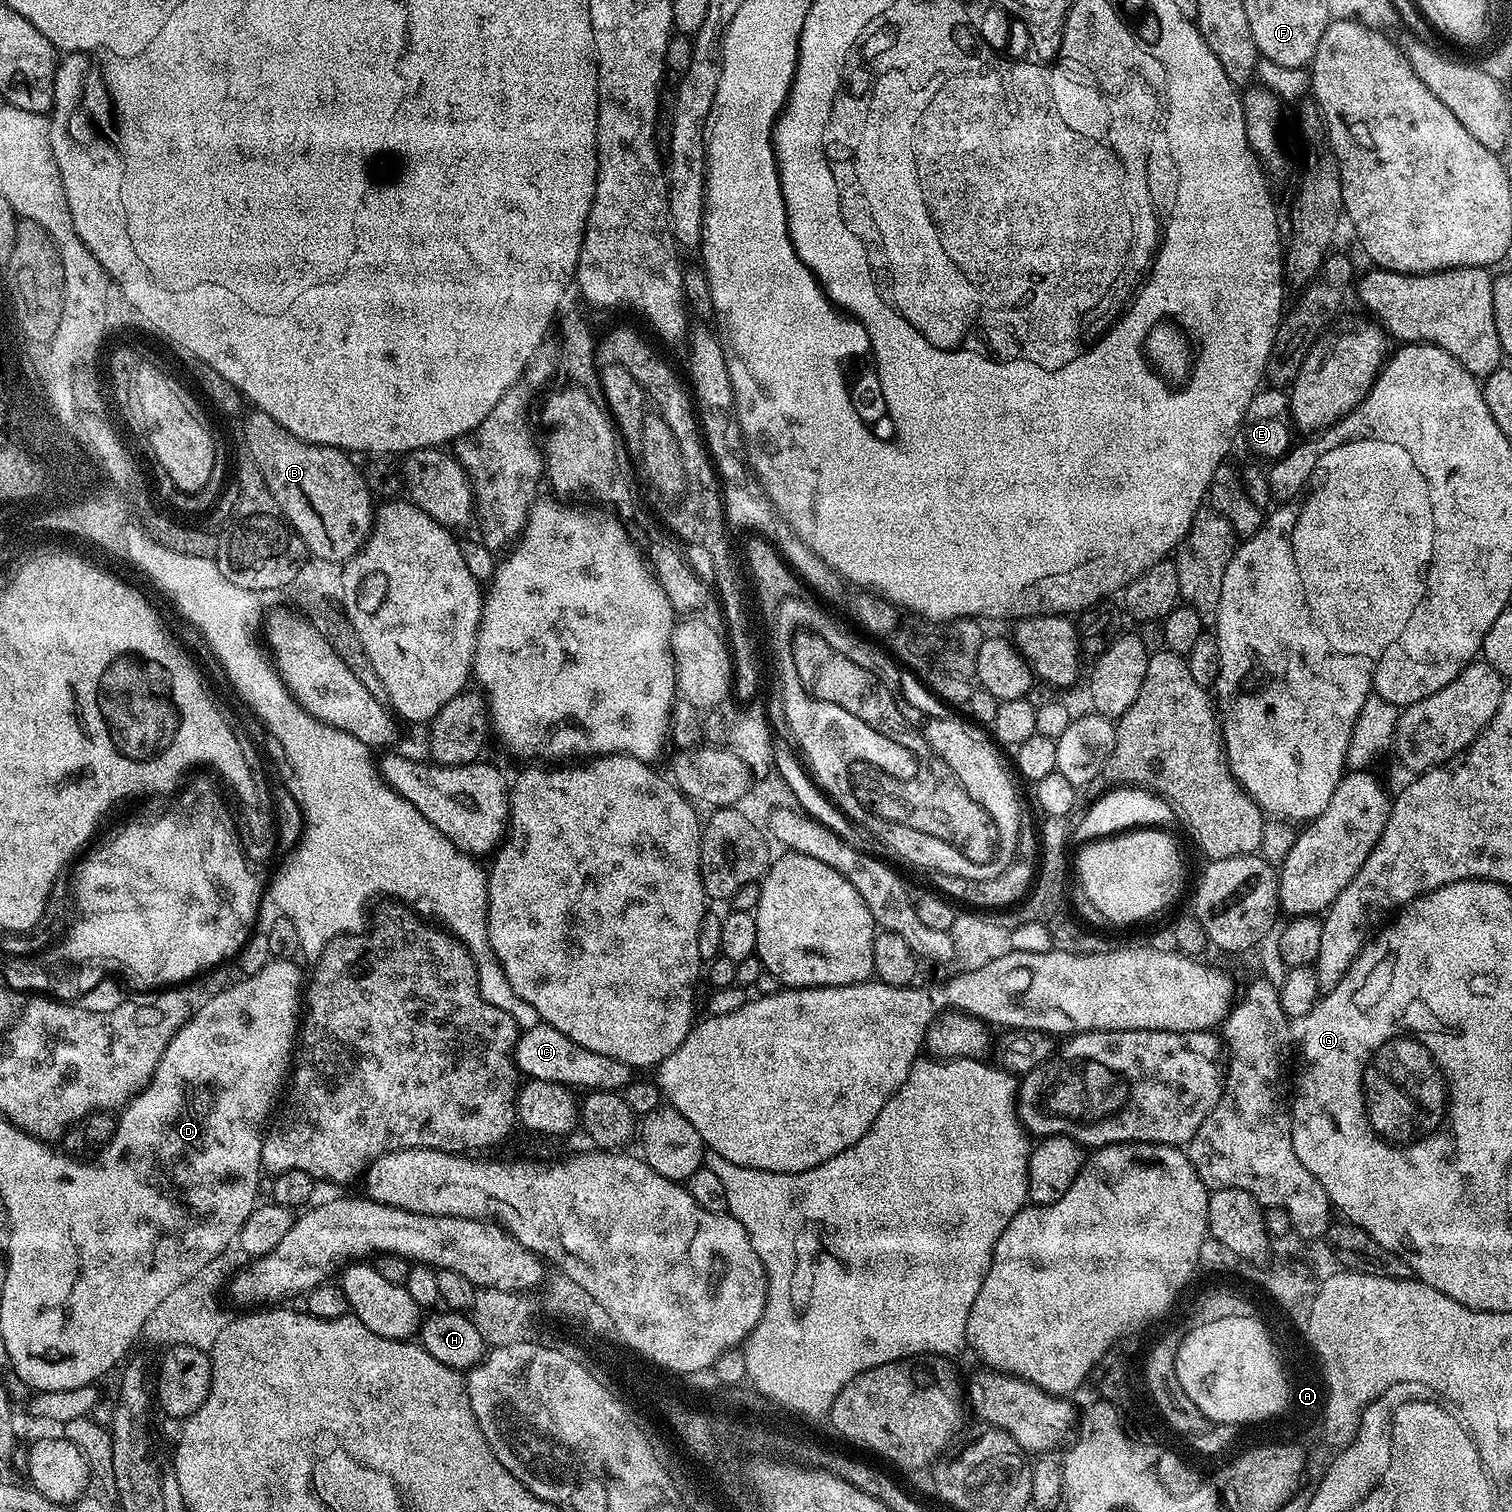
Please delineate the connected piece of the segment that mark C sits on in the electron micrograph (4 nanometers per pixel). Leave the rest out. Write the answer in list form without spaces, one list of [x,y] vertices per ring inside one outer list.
[[[543,1022],[533,1028],[523,1029],[517,1035],[514,1059],[517,1073],[527,1079],[565,1084],[573,1090],[584,1088],[588,1092],[623,1093],[634,1080],[634,1070],[626,1062],[618,1062],[618,1058],[597,1054],[594,1050],[586,1050],[586,1046],[578,1046],[578,1042],[566,1038],[562,1030],[554,1030],[554,1026]]]

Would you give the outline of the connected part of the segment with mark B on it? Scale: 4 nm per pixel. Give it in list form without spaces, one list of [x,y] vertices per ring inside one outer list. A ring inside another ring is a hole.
[[[259,410],[253,411],[248,417],[251,421],[248,424],[248,439],[251,443],[246,448],[258,470],[262,470],[270,494],[274,494],[274,502],[278,502],[282,514],[288,519],[290,526],[294,526],[313,557],[343,565],[345,560],[349,560],[363,548],[372,533],[374,497],[366,486],[363,471],[359,467],[356,469],[356,464],[352,461],[355,459],[343,448],[306,442],[290,434],[290,430]]]

